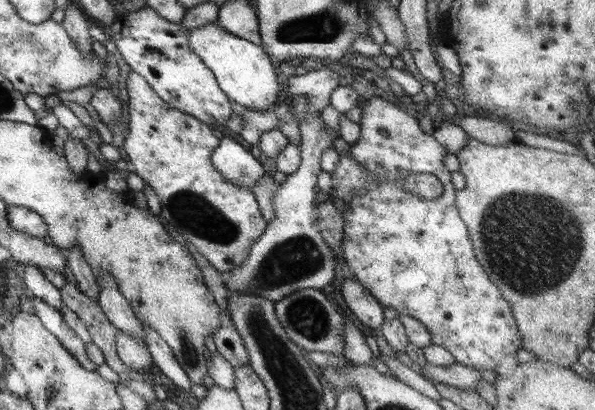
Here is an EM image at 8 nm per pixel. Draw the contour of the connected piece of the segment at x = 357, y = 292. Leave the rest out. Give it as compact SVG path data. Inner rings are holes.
M344 278L340 290L349 311L366 329L373 331L383 324L383 307L360 283Z

